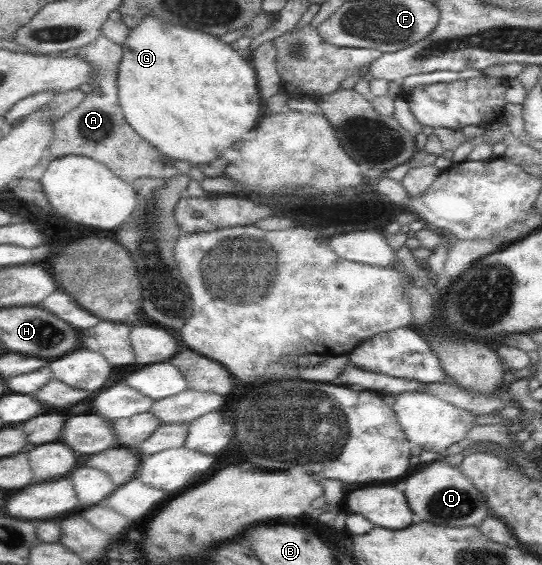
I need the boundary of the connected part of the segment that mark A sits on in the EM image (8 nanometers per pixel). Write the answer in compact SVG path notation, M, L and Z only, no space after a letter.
M100 35L90 43L76 48L75 55L84 58L92 68L92 77L88 83L92 85L92 91L84 95L75 109L50 123L52 126L50 143L44 151L44 157L30 169L28 176L38 180L48 162L65 155L78 155L102 163L116 177L126 182L140 177L170 179L177 176L179 171L174 168L172 159L166 159L152 145L136 135L121 115L115 80L118 62L122 57L120 45Z

